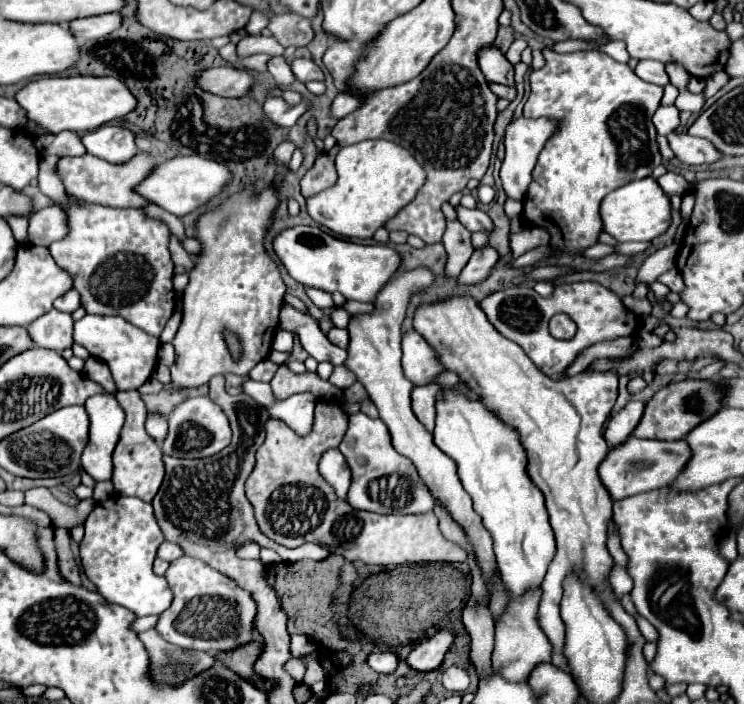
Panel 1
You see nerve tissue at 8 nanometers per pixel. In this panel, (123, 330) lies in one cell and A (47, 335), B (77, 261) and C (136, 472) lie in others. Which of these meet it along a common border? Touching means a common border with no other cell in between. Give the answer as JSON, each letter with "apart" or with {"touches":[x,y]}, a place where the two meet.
{"A":{"touches":[72,332]},"B":{"touches":[125,320]},"C":{"touches":[128,390]}}

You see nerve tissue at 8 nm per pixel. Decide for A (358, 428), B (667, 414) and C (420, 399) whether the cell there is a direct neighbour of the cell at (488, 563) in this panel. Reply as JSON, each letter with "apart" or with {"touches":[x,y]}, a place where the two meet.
{"A":{"touches":[407,459]},"B":"apart","C":{"touches":[415,414]}}

